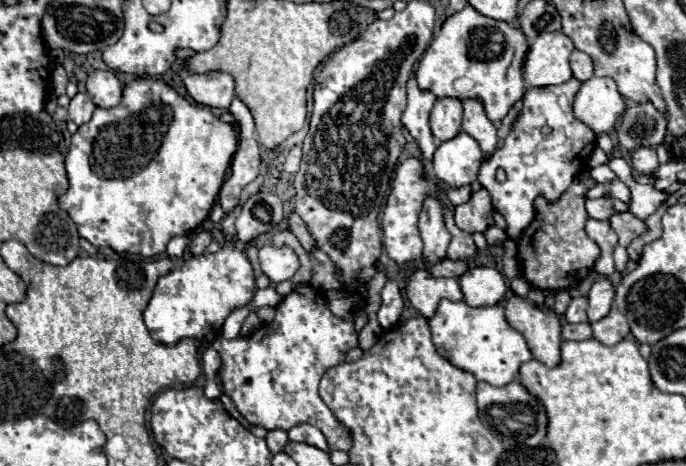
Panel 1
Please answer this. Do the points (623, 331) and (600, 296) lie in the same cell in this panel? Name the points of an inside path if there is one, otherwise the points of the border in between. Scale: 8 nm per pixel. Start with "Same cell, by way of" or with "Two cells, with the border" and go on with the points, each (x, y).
Two cells, with the border (591, 324), (596, 323), (596, 321), (600, 321), (600, 319), (603, 319), (604, 317), (607, 317), (608, 313), (610, 312), (610, 309), (614, 305)

